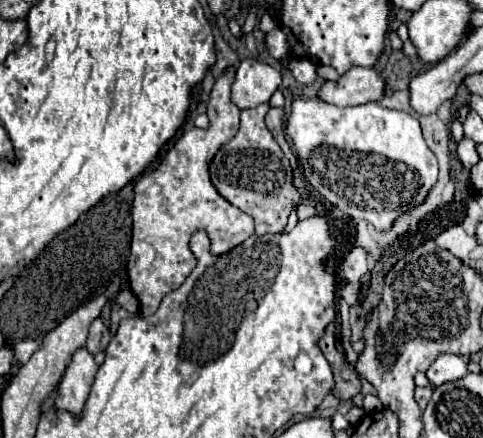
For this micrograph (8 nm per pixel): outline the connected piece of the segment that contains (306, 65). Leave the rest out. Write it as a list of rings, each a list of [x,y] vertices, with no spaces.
[[[306,57],[290,59],[290,69],[292,69],[292,75],[296,77],[296,81],[300,81],[302,85],[308,85],[318,77],[316,75],[316,65],[312,61],[308,61]]]

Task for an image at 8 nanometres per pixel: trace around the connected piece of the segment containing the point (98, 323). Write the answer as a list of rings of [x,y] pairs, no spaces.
[[[96,319],[92,321],[90,325],[90,333],[88,333],[88,343],[86,343],[86,349],[96,355],[98,351],[104,351],[110,343],[110,333],[106,329],[106,325],[102,323],[102,319]]]

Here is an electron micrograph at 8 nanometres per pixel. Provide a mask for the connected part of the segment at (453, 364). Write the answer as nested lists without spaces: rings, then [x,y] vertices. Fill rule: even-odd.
[[[440,355],[432,365],[430,369],[426,371],[426,377],[430,379],[432,387],[440,387],[444,383],[450,383],[450,381],[458,381],[460,377],[464,377],[466,373],[466,363],[458,357],[458,355]]]

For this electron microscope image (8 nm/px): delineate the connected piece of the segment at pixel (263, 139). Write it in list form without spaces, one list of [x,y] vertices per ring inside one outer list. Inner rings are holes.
[[[268,105],[244,109],[240,113],[240,131],[226,147],[216,153],[210,165],[210,177],[218,193],[232,205],[254,217],[256,235],[282,233],[292,207],[298,207],[306,197],[294,187],[294,171],[290,167],[290,161],[264,125],[264,115],[268,113],[268,109]],[[256,153],[262,153],[262,159],[256,159]]]

